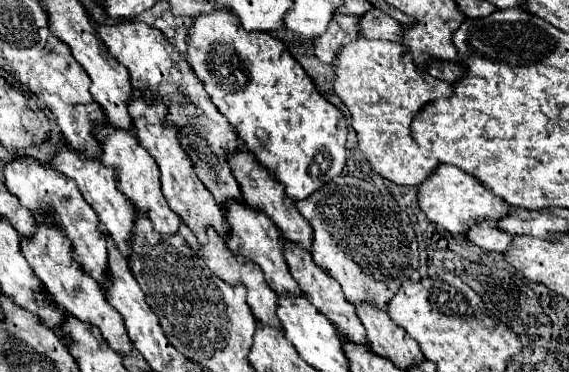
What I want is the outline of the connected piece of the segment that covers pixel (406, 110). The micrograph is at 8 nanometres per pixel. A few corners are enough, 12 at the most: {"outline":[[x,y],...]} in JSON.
{"outline":[[405,45],[341,47],[333,91],[371,169],[417,185],[439,161],[409,123],[451,85]]}

